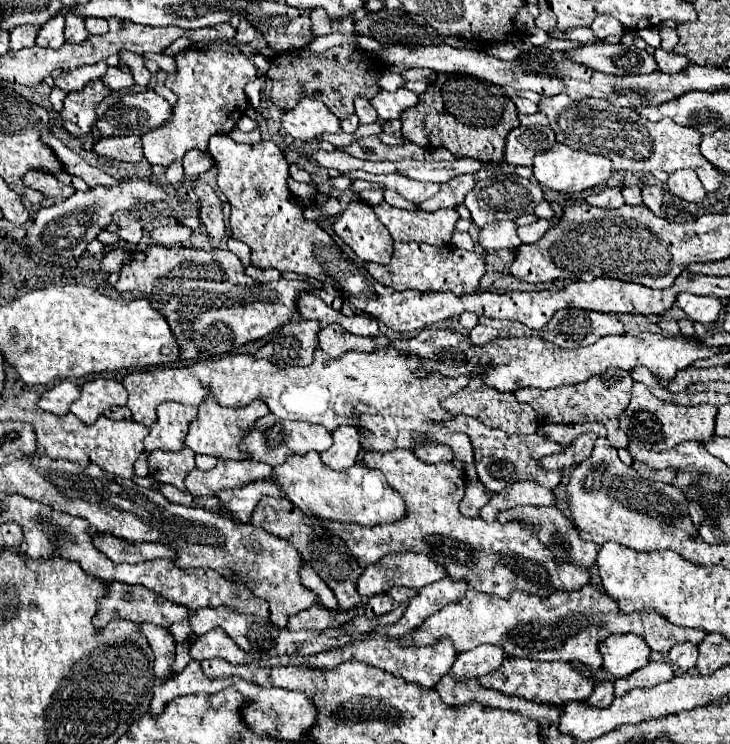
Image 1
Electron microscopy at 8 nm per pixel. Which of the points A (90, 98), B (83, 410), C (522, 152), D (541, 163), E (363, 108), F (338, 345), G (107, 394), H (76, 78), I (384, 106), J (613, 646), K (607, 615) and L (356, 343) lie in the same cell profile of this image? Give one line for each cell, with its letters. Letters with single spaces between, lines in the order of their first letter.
A
B G
C
D
E
F L
H
I
J
K

